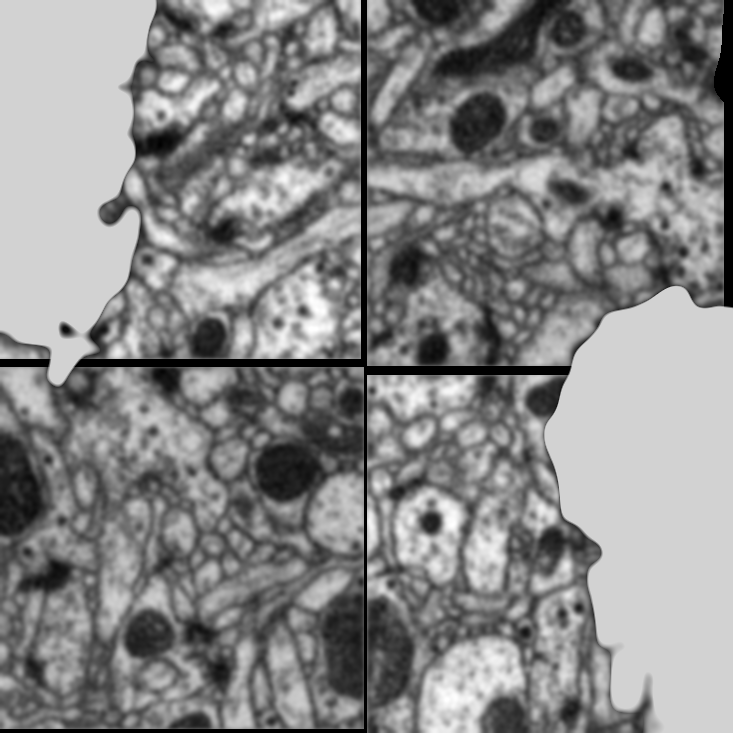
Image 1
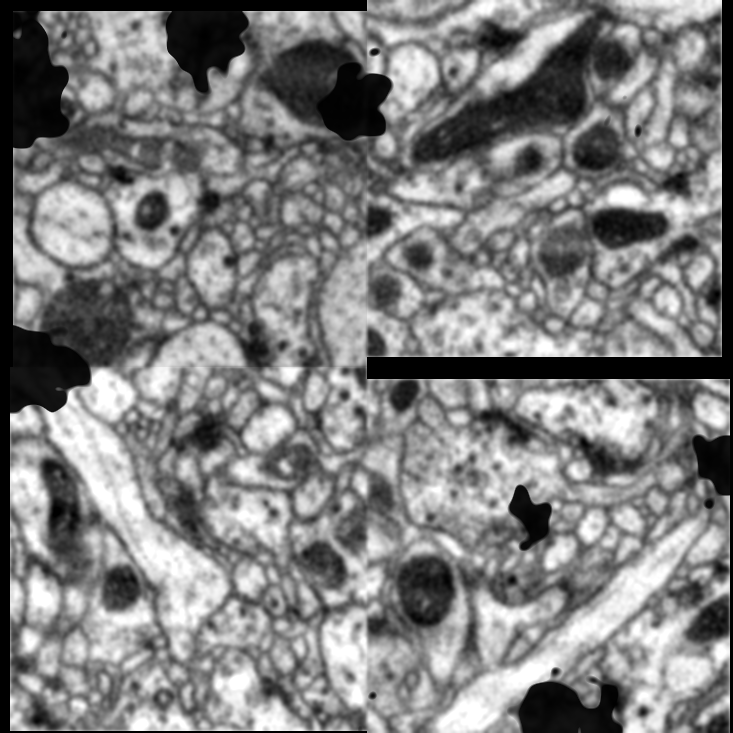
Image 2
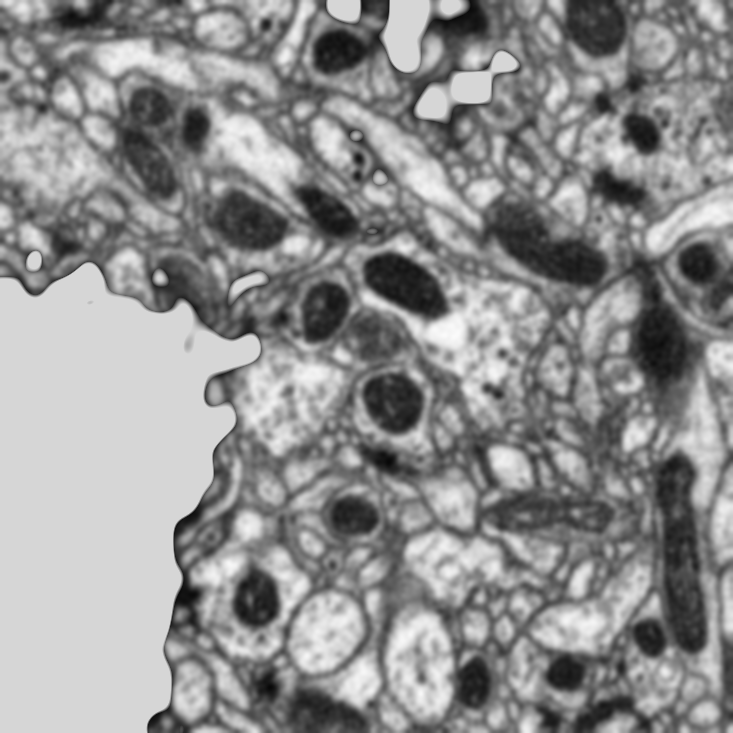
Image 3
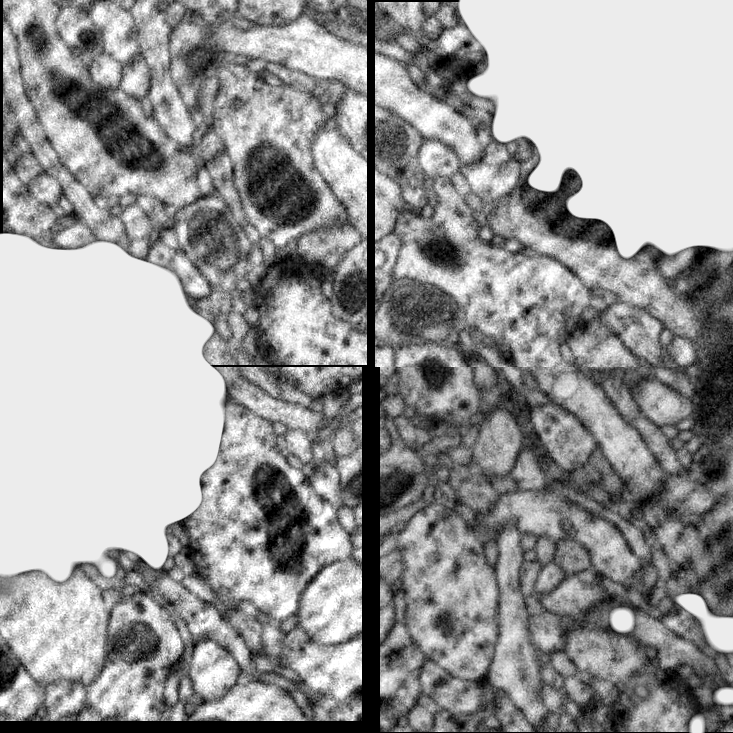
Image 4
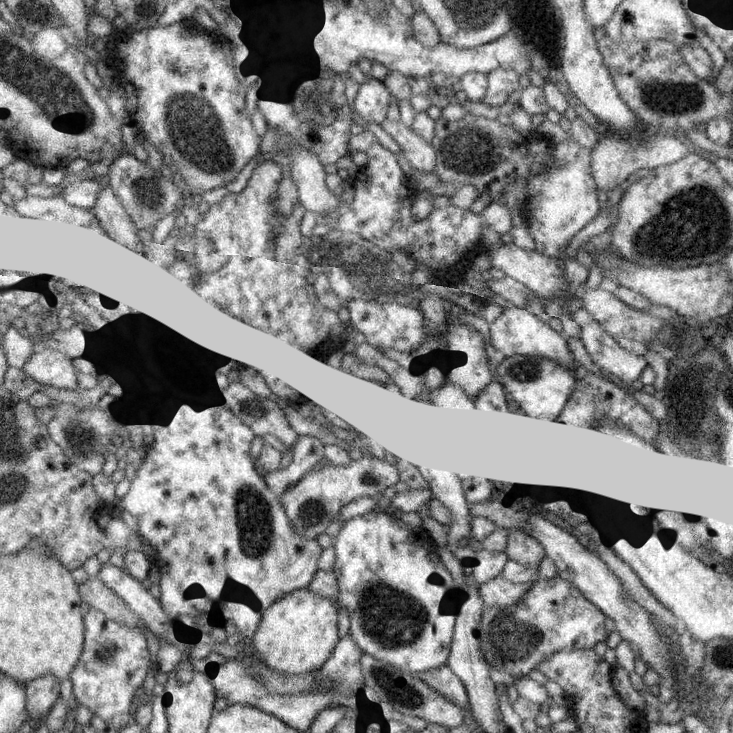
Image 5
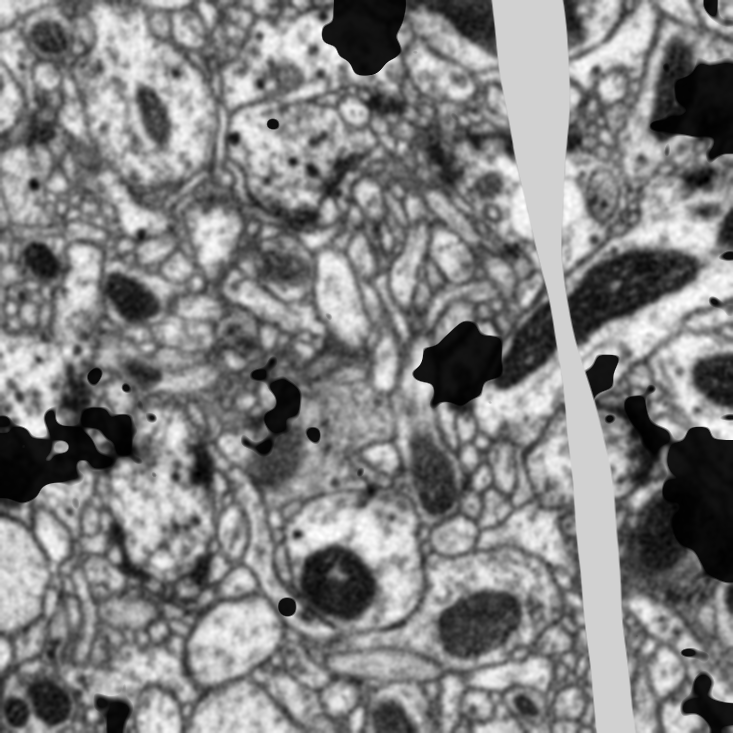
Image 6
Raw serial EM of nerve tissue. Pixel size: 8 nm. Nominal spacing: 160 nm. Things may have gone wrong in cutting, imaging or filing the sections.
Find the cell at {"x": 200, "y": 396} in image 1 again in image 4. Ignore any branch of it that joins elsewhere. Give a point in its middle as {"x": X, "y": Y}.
{"x": 568, "y": 444}

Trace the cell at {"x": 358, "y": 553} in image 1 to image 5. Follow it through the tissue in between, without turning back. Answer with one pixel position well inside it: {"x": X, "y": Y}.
{"x": 295, "y": 636}

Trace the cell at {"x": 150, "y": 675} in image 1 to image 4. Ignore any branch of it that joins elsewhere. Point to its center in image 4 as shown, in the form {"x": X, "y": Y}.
{"x": 655, "y": 716}

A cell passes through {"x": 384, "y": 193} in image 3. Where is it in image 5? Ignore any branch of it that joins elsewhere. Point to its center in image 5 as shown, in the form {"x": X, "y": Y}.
{"x": 373, "y": 98}

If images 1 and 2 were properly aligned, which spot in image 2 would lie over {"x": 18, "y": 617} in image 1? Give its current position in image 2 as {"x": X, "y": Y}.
{"x": 99, "y": 687}

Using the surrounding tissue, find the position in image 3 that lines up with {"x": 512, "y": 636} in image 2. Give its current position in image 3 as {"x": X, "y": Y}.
{"x": 615, "y": 300}

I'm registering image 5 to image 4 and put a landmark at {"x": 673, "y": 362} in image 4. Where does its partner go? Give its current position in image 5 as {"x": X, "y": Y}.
{"x": 609, "y": 307}

